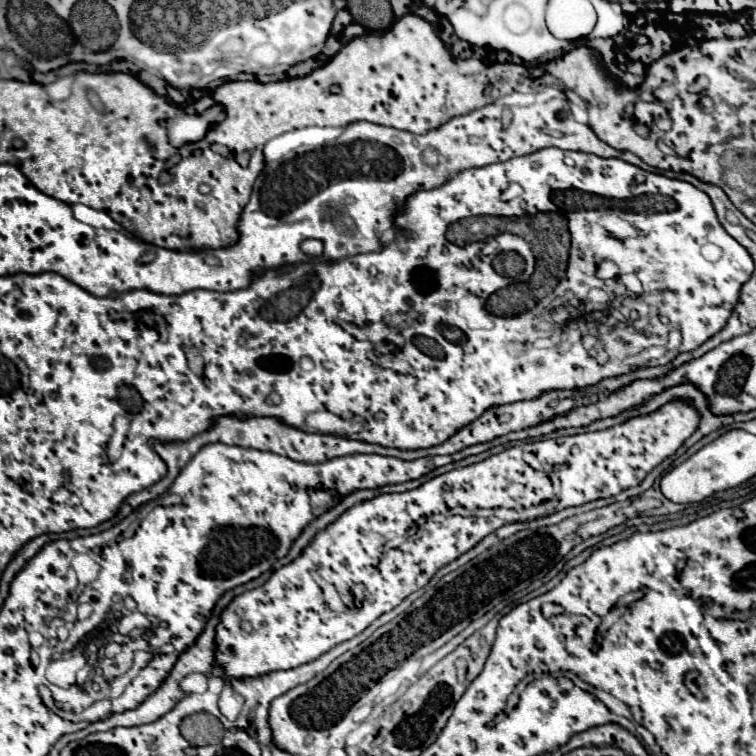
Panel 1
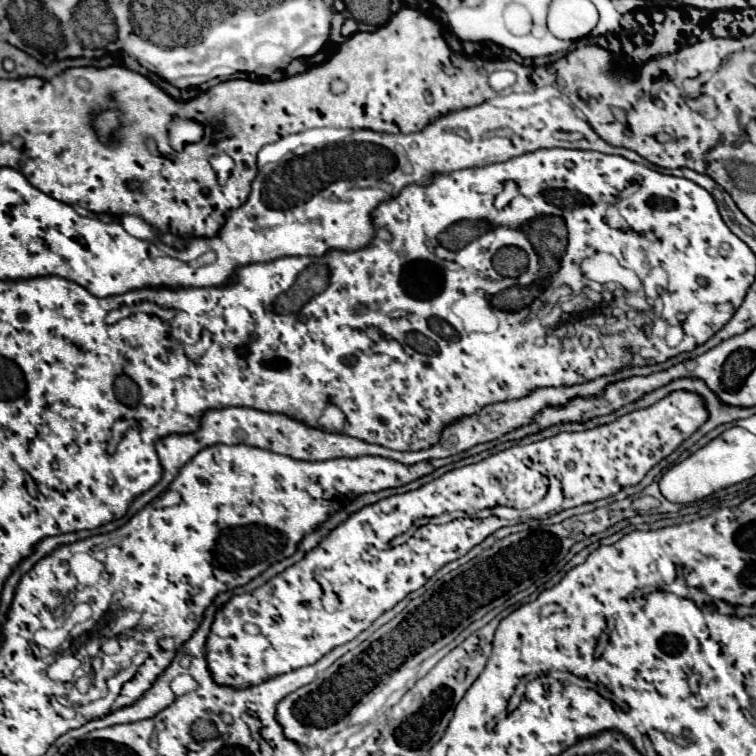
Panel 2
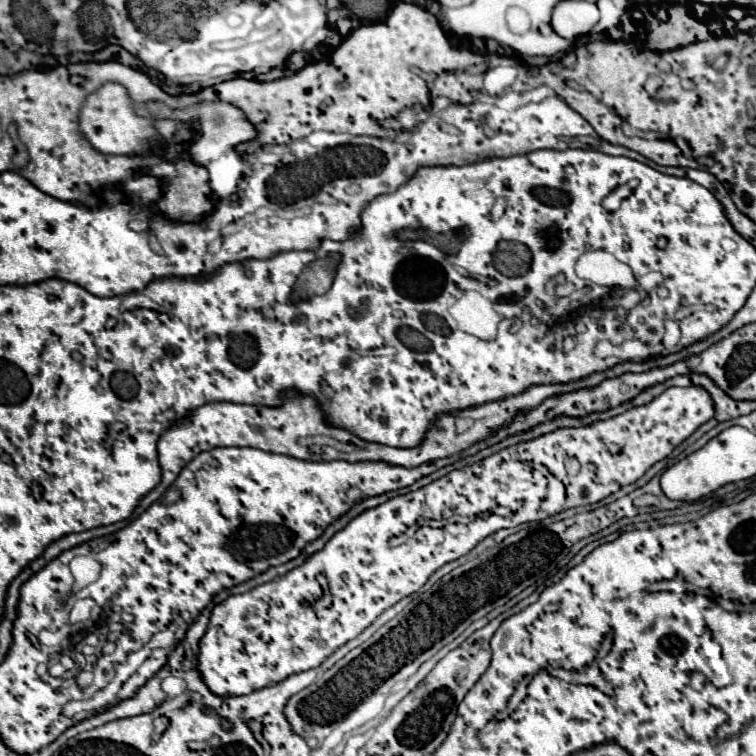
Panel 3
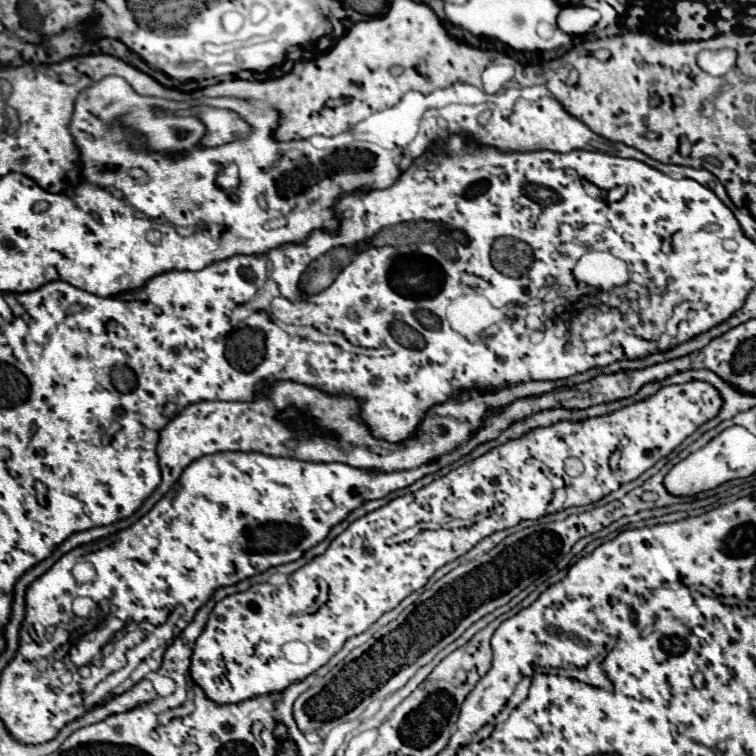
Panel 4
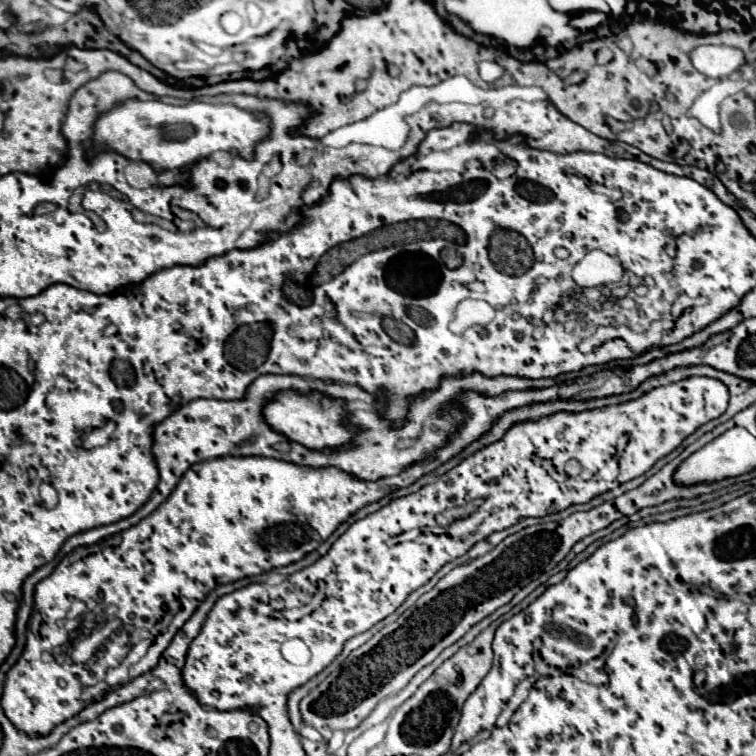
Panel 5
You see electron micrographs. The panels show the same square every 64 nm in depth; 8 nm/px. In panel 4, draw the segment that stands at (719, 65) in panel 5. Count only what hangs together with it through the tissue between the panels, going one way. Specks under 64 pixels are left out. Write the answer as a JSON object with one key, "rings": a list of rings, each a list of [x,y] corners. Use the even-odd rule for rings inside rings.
{"rings":[[[722,48],[722,50],[702,50],[698,54],[698,66],[712,74],[712,76],[724,76],[730,68],[736,66],[738,54],[734,50]]]}

